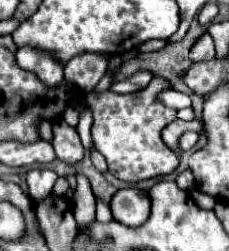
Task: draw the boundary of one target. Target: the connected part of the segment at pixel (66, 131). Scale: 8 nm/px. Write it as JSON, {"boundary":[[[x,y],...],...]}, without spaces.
{"boundary":[[[65,120],[53,122],[53,148],[57,152],[57,158],[65,164],[79,164],[85,158],[85,148],[79,140],[79,134],[75,128],[67,126]]]}

